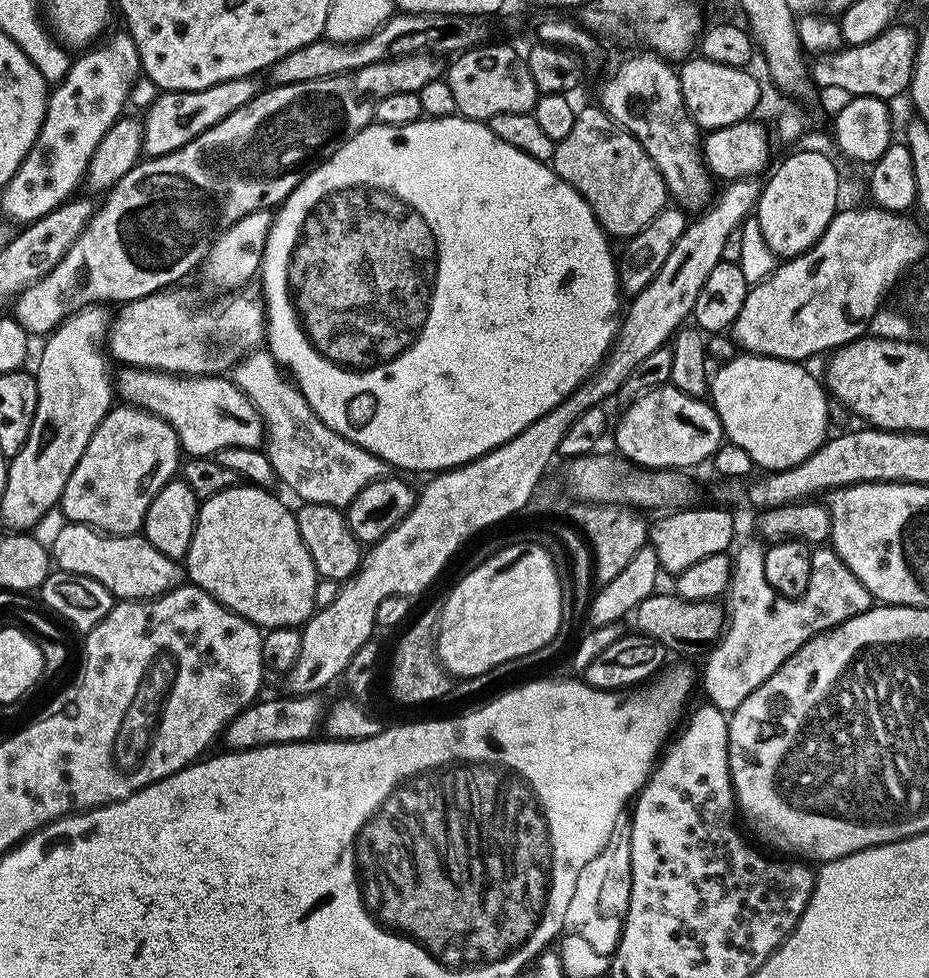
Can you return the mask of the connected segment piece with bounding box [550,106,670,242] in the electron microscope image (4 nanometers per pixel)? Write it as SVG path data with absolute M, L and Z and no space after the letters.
M599 106L581 107L577 111L570 134L556 141L550 167L582 194L605 233L612 238L621 236L624 242L646 230L646 226L670 204L668 187L650 154L646 154L638 141Z

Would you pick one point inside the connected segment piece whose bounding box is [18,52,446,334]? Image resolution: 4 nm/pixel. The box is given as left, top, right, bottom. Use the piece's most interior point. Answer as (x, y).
(156, 225)

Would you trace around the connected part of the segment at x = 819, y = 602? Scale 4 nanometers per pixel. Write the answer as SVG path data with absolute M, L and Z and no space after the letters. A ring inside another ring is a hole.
M763 543L744 544L738 548L732 556L732 579L728 582L726 593L726 601L728 600L726 631L715 644L711 645L709 652L712 653L704 664L704 690L708 694L707 703L722 709L725 714L730 714L735 708L742 706L742 702L746 702L746 698L750 698L750 694L754 694L754 690L758 690L758 686L762 686L762 682L766 682L766 678L770 678L770 674L774 674L774 670L778 670L782 662L791 658L806 642L810 642L820 632L845 624L847 620L862 614L874 604L866 586L862 586L862 582L854 578L850 566L842 562L840 555L831 546L820 546L813 551L812 573L808 575L808 585L799 598L779 595L770 586L764 573Z

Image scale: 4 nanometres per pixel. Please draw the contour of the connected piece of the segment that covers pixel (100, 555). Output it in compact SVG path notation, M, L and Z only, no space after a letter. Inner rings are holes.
M64 522L61 525L52 544L50 540L50 555L59 571L94 578L120 600L153 600L163 592L180 587L181 565L162 554L162 550L155 548L143 535L110 536L87 524Z

